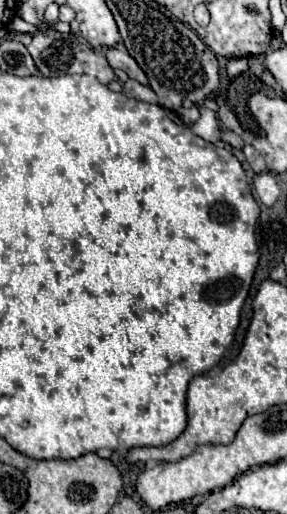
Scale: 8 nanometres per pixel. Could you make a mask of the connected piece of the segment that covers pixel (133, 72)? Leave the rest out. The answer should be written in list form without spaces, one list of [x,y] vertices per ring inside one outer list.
[[[114,46],[114,48],[108,48],[106,52],[104,52],[104,56],[106,56],[106,60],[108,60],[108,64],[116,70],[116,68],[120,68],[120,70],[124,70],[130,78],[134,78],[134,80],[138,80],[138,82],[142,82],[142,84],[148,84],[146,80],[146,76],[144,76],[144,72],[140,70],[140,66],[134,62],[134,58],[126,52],[126,48],[120,48],[120,46]]]

